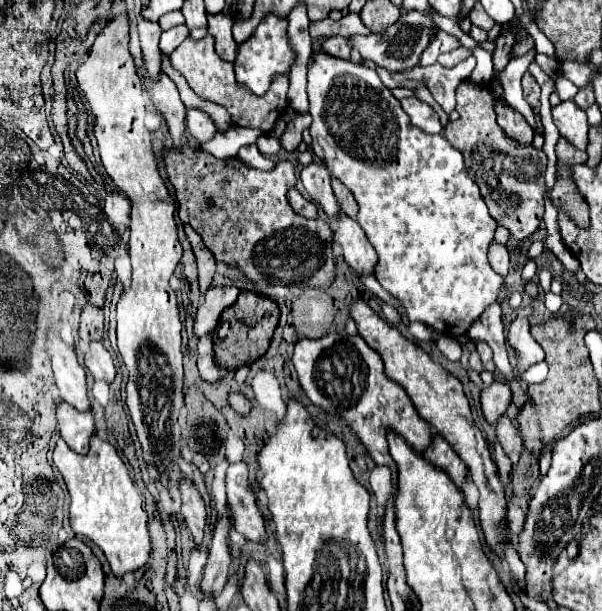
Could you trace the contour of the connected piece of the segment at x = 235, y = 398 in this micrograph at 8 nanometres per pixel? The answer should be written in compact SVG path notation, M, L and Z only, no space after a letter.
M230 393L230 395L228 395L228 403L230 403L230 407L232 407L236 413L240 413L242 417L246 417L246 415L250 413L250 409L252 409L250 399L248 399L246 395L242 395L242 393Z

